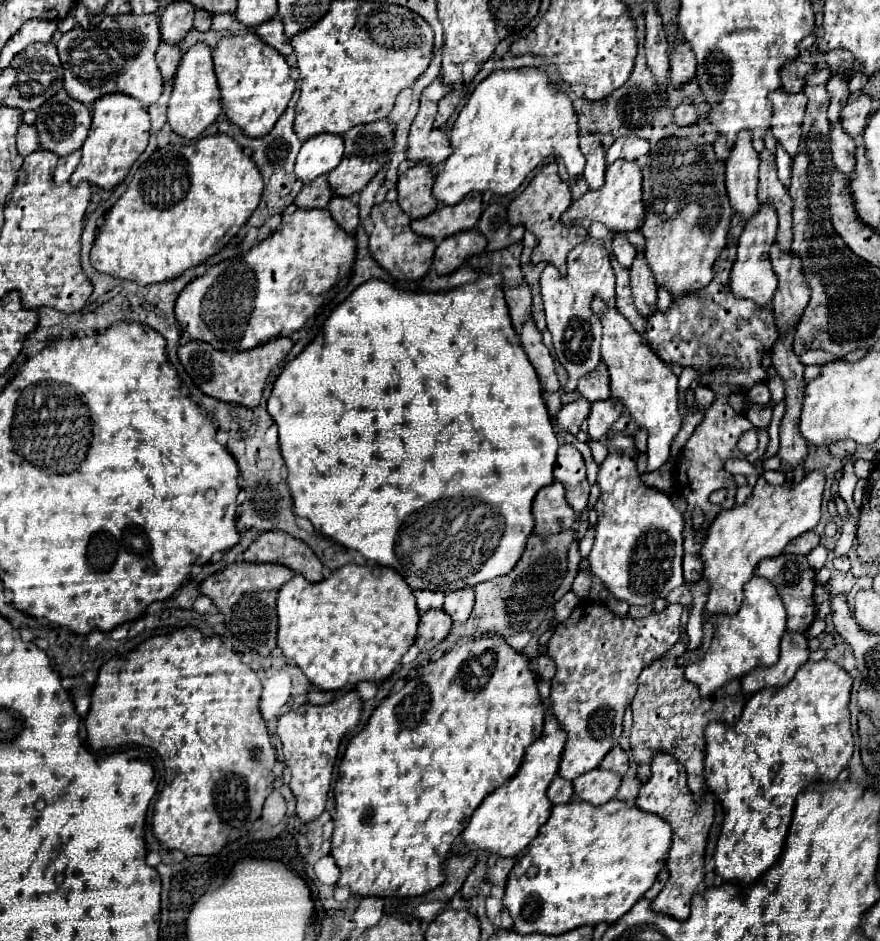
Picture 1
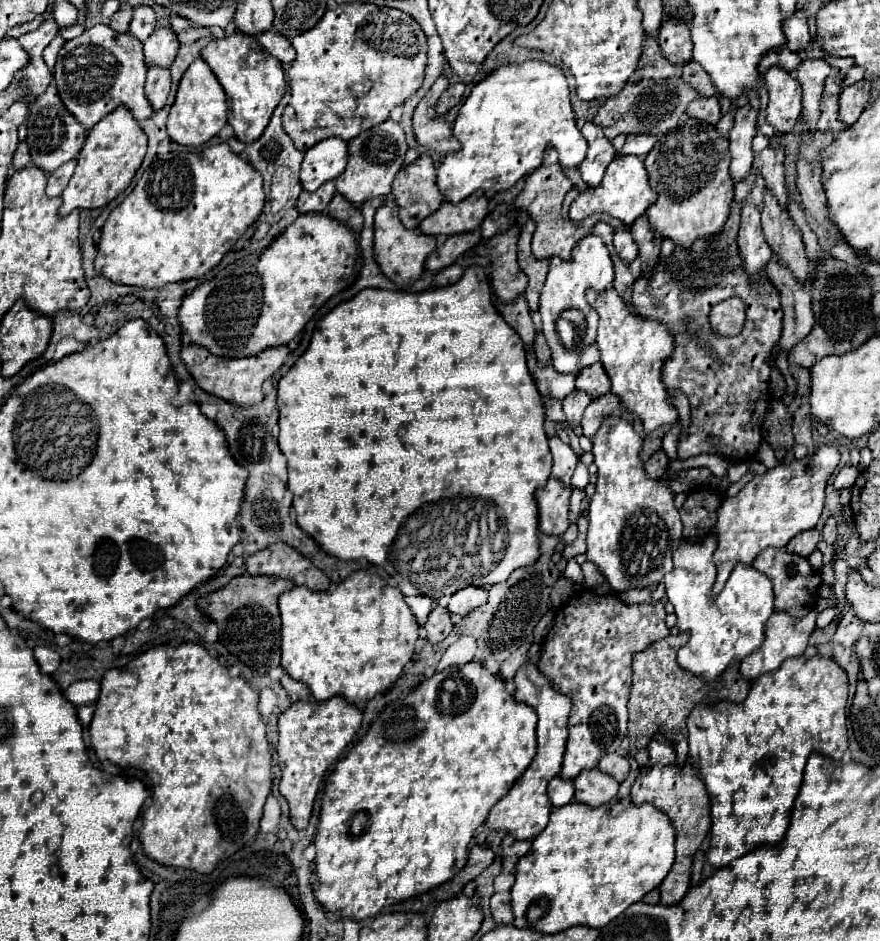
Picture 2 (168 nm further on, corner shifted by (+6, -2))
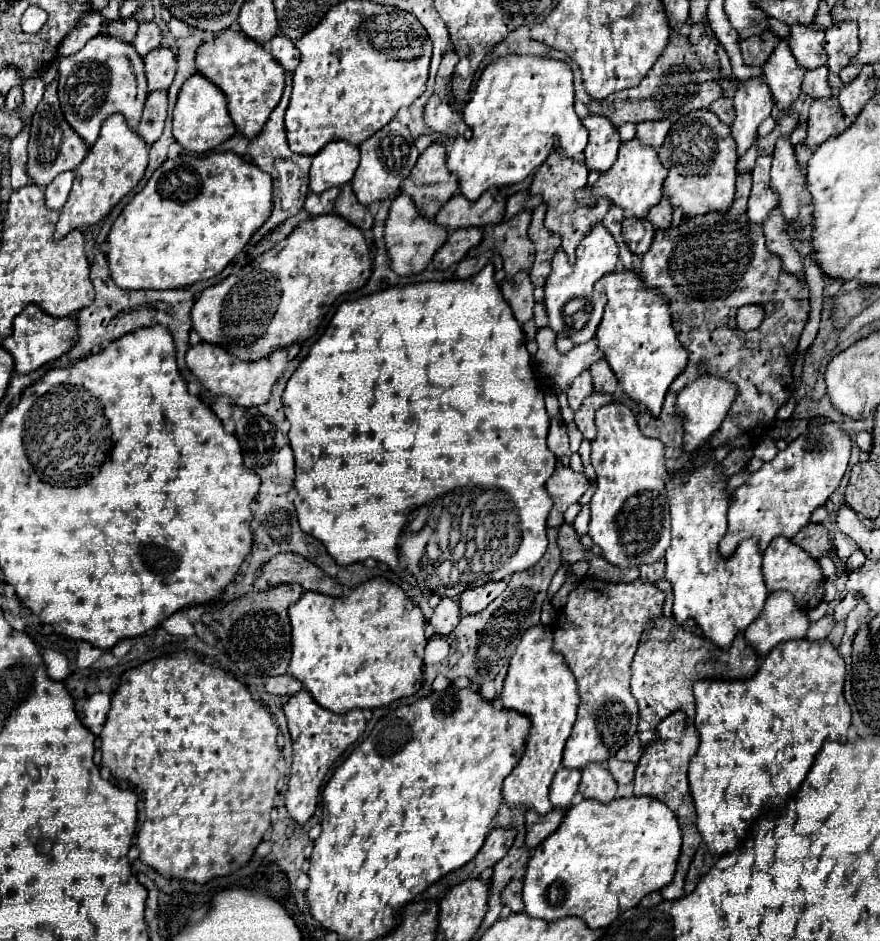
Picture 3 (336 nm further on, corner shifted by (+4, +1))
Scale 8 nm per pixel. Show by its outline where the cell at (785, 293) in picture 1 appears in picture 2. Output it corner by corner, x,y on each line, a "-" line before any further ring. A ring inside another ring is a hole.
766,189
762,207
762,229
772,251
778,253
780,263
792,269
796,279
804,283
808,279
810,261
804,251
802,231
794,225
788,209
778,205
778,199

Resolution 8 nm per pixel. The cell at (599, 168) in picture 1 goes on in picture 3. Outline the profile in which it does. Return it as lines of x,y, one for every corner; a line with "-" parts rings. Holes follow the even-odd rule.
586,116
582,124
586,126
588,136
590,136
588,146
584,150
586,166
588,170
596,170
604,174
616,162
616,154
620,146
618,130
604,116

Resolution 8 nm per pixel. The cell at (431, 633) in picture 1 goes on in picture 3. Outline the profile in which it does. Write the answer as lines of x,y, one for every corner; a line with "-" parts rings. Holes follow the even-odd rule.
442,598
430,618
430,624
434,626
436,634
448,636
458,626
458,620
460,620
458,602
454,598

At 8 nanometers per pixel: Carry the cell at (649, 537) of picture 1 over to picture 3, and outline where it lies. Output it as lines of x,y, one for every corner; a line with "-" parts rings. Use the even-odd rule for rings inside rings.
608,404
596,412
598,436
592,440
592,466
598,476
598,488
590,500
592,520
590,520
590,536
596,546
602,548
602,556
618,566
620,570
628,570
630,566
654,564
664,558
666,548
670,546
670,510
666,496
666,482
672,476
664,468
664,444
656,438
646,438
636,424
636,416
624,404

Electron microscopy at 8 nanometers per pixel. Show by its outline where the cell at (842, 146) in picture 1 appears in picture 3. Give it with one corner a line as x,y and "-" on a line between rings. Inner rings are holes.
822,66
812,72
806,72
804,82
802,82
802,92
806,92
808,96
812,96
814,100
820,100
820,102
834,100
834,90
828,84
828,68

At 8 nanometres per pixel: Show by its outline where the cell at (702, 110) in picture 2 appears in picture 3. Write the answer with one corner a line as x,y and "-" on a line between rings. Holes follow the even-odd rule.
718,98
710,104
710,110
724,122
724,124
732,124
734,118
734,106
732,106
732,98

